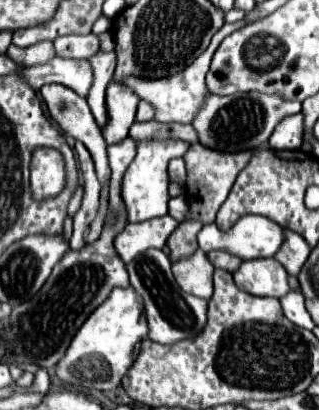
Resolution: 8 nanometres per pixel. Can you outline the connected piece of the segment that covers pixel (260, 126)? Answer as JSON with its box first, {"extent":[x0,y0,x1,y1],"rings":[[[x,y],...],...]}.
{"extent":[193,91,301,153],"rings":[[[257,91],[251,93],[237,93],[237,95],[207,95],[205,103],[197,111],[193,119],[193,127],[197,131],[199,143],[207,149],[221,151],[221,153],[237,153],[237,151],[251,151],[261,147],[269,141],[275,127],[287,117],[301,111],[299,101],[285,101],[277,95],[263,95]]]}

